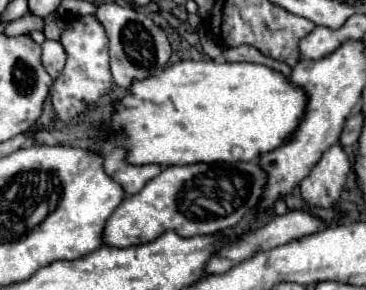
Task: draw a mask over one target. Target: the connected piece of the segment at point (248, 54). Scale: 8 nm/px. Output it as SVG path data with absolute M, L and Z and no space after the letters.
M237 46L237 48L225 48L223 50L223 58L227 62L255 62L255 64L263 64L269 66L277 72L281 72L283 76L291 74L291 68L285 62L277 62L269 56L263 56L259 50L255 50L253 46Z

